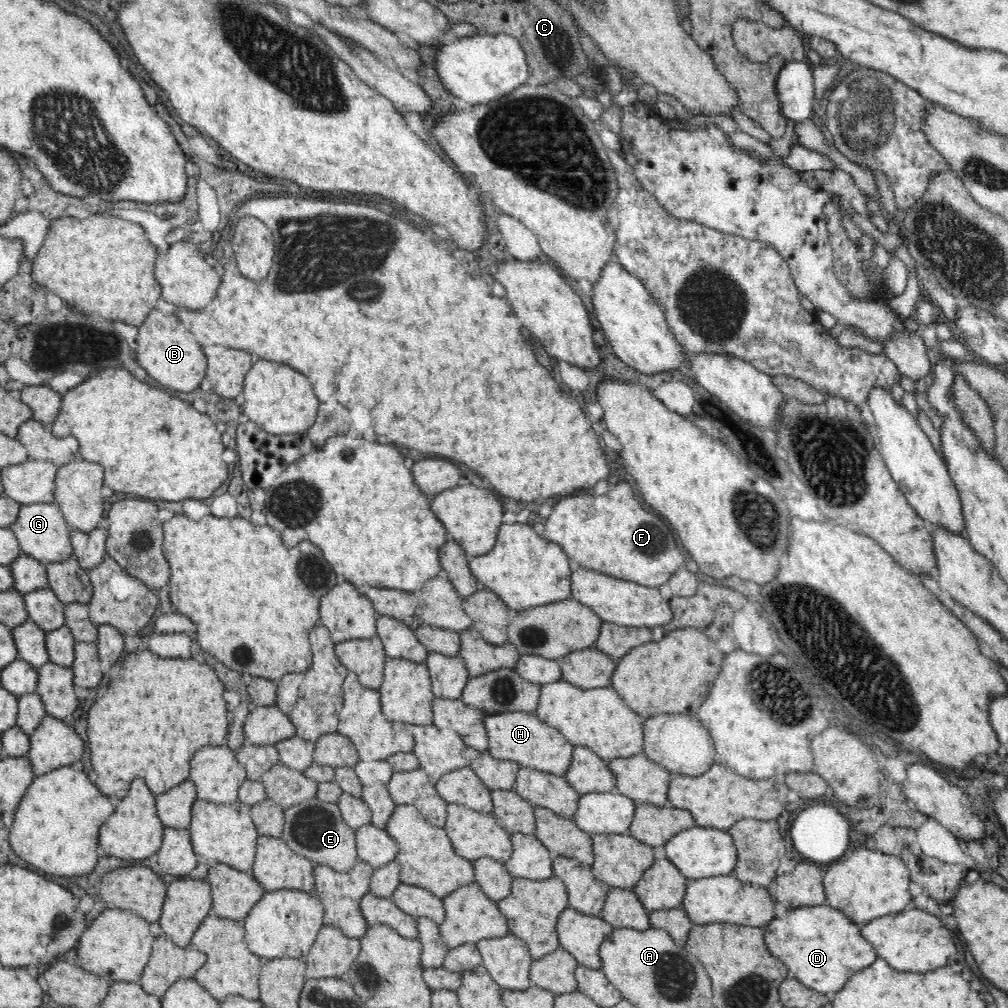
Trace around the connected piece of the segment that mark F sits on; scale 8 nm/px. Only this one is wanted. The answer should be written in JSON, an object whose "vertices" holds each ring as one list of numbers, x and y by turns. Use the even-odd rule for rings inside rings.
{"vertices":[[628,482,616,484,604,496,562,498,543,523,541,536,559,544,570,560,617,579,656,588,667,583,684,562,668,522,644,510]]}

